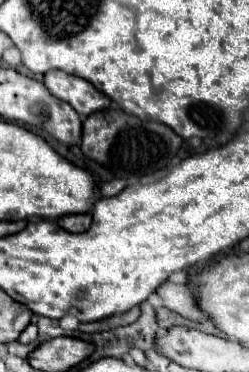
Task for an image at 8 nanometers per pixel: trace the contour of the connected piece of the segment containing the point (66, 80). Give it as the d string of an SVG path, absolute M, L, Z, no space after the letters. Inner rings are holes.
M49 70L43 76L43 84L55 98L71 104L81 118L111 104L111 100L103 92L99 92L91 82L79 76L65 74L61 70Z

